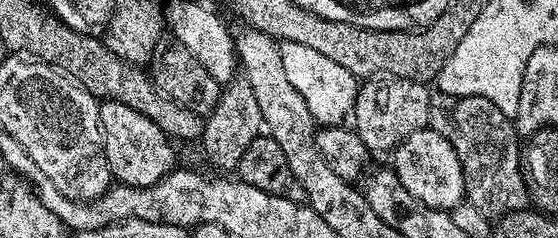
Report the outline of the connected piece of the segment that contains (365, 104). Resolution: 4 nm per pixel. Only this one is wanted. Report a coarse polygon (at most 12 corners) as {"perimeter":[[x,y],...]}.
{"perimeter":[[427,84],[359,86],[353,130],[367,152],[393,152],[427,130]]}

